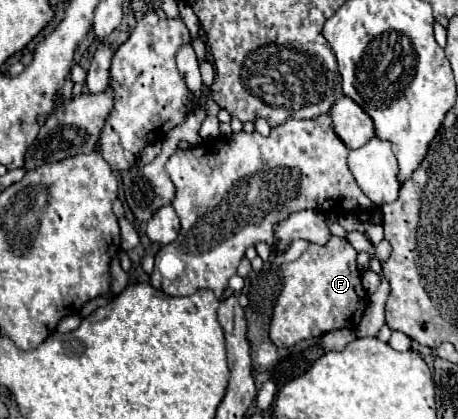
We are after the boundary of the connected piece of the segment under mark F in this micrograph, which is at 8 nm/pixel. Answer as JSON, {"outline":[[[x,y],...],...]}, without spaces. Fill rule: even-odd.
{"outline":[[[337,236],[329,244],[309,244],[307,252],[293,262],[281,264],[283,290],[273,308],[269,338],[275,346],[295,346],[307,338],[319,338],[325,332],[341,328],[357,328],[365,310],[367,294],[361,286],[361,272],[357,270],[355,248]],[[359,304],[359,320],[357,320]]]}

